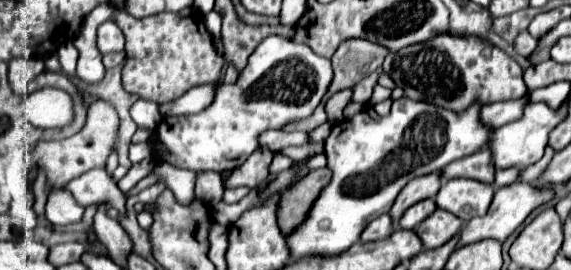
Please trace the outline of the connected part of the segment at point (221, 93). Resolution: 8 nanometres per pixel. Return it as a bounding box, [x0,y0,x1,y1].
[158,36,332,172]

